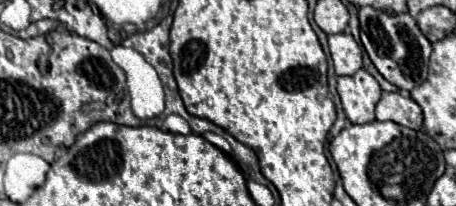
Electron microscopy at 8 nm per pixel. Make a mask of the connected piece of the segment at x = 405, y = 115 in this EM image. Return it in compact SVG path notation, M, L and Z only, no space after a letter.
M382 92L382 98L376 104L376 120L392 120L400 126L420 130L422 110L410 96L402 96L398 92Z

